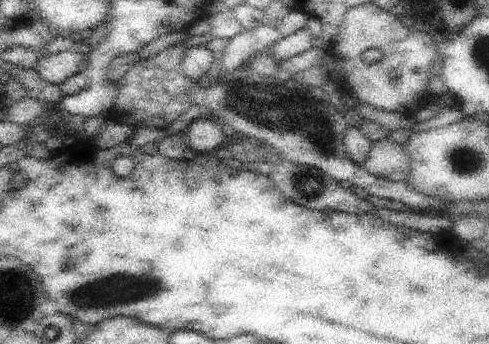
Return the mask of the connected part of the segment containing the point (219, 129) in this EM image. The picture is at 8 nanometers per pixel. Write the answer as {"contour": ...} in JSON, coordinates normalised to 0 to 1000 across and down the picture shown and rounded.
{"contour":[[[407,337],[403,349],[391,349],[378,372],[378,401],[399,442],[444,442],[456,430],[456,407],[464,401],[464,384],[456,366],[440,366],[436,343]]]}

